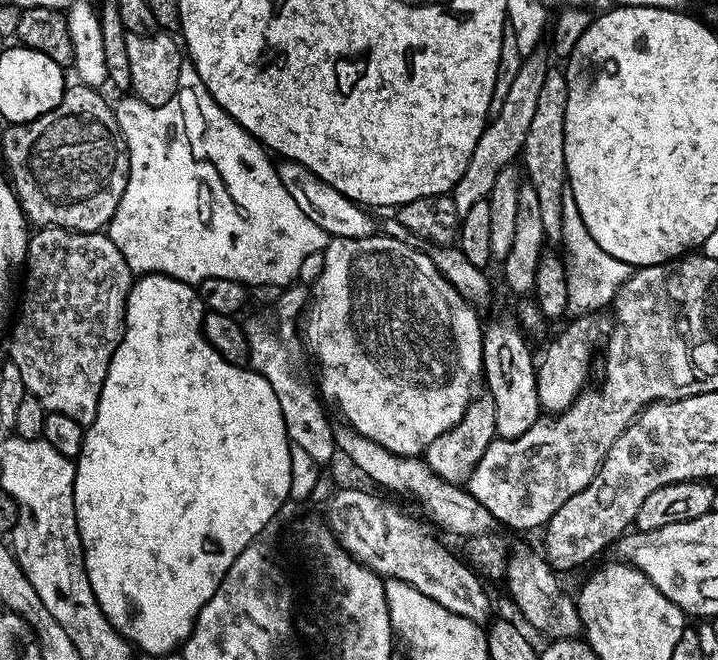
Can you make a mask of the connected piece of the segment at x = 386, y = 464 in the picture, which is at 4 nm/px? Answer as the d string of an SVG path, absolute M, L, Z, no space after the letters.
M340 426L335 429L336 447L341 453L348 455L348 460L364 476L369 476L376 484L389 488L392 492L405 492L413 496L428 511L428 516L444 532L453 532L456 536L467 538L482 536L493 531L494 521L490 510L482 506L468 493L467 487L446 482L430 470L423 459L414 456L396 456L390 450L370 442L353 428Z

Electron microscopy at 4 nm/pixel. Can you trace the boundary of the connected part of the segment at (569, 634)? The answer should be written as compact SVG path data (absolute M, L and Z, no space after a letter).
M539 551L515 552L508 557L506 581L508 592L516 603L516 608L528 619L528 624L536 632L553 640L574 640L581 635L580 610L576 607L575 599L570 595L564 596L560 589L561 577L557 575L551 564L544 559Z

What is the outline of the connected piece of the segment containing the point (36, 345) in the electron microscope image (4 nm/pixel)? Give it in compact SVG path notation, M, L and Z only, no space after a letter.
M37 227L28 238L27 268L20 317L8 340L10 363L18 366L27 395L38 398L45 410L90 425L98 414L98 402L114 350L124 335L124 311L134 273L126 266L122 250L103 231L71 232L68 228Z

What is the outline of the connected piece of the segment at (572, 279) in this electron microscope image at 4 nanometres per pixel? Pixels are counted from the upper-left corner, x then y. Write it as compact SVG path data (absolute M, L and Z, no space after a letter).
M567 186L562 190L562 230L562 245L568 251L568 312L577 317L599 313L599 308L607 309L616 299L616 291L632 277L634 269L631 264L606 254L606 250L594 242L578 214L578 202Z

